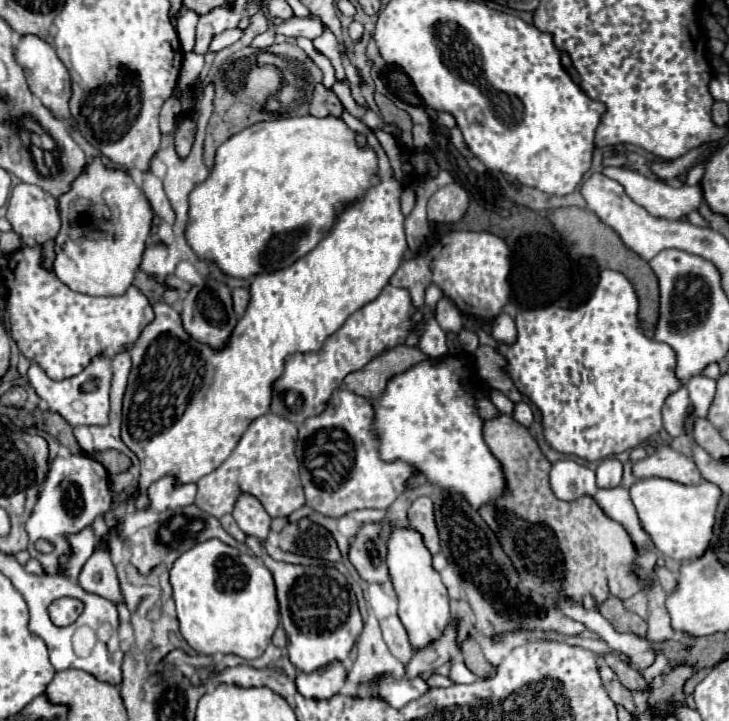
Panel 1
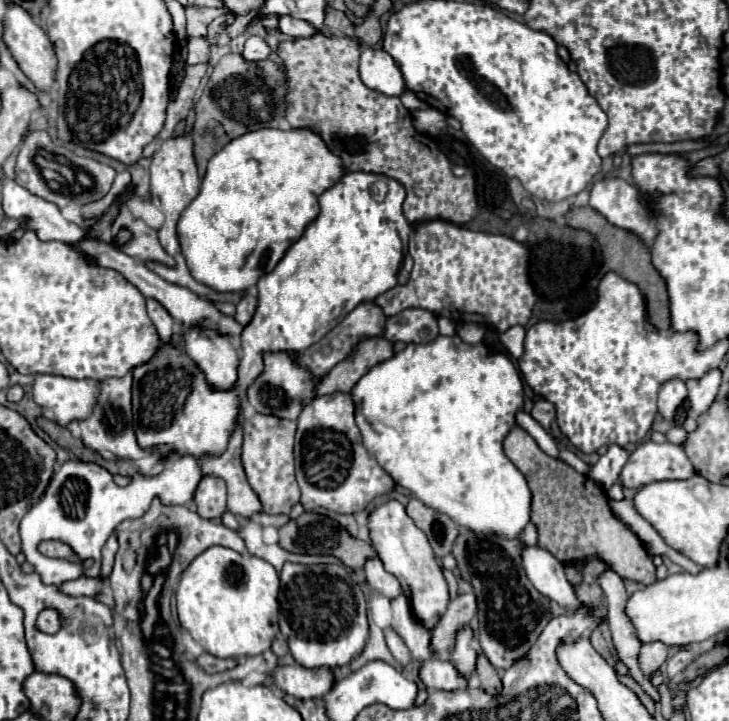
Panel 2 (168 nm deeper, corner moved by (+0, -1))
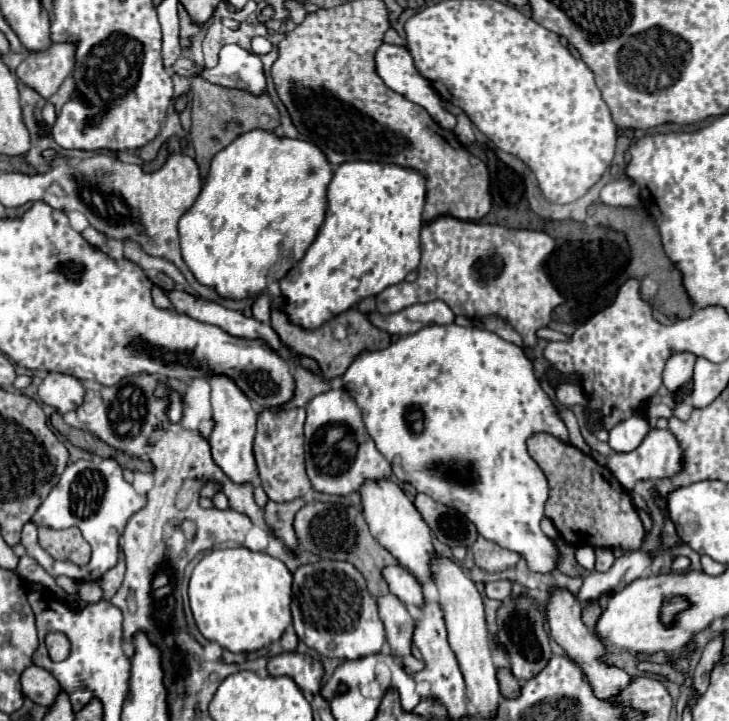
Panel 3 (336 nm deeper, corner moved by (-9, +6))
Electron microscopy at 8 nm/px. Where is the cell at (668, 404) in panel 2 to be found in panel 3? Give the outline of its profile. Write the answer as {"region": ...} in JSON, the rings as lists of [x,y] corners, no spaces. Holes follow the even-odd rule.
{"region":[[[681,351],[673,353],[667,359],[665,371],[663,371],[663,383],[667,385],[669,391],[677,391],[681,385],[685,385],[693,377],[693,365],[695,365],[695,355]]]}

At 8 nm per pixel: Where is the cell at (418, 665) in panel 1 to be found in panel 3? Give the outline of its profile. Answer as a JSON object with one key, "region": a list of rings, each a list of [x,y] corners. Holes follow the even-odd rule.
{"region":[[[499,579],[499,581],[495,581],[495,583],[487,583],[485,585],[485,593],[487,593],[487,597],[491,597],[491,599],[499,599],[499,601],[505,601],[505,599],[509,599],[511,595],[513,595],[513,581],[511,579]]]}

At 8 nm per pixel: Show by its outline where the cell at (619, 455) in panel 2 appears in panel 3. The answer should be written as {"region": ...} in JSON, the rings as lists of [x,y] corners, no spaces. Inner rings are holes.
{"region":[[[637,411],[633,413],[629,419],[625,421],[619,421],[611,431],[609,431],[609,447],[613,451],[619,451],[619,453],[627,453],[631,449],[637,449],[643,441],[643,437],[649,433],[649,423],[647,423],[647,417]]]}

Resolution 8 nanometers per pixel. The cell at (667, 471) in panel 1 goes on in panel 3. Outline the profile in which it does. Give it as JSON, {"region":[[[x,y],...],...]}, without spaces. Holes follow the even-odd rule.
{"region":[[[651,429],[637,449],[629,453],[613,453],[607,459],[607,467],[611,469],[615,479],[627,491],[631,491],[639,479],[663,479],[663,477],[673,477],[675,473],[679,473],[679,469],[683,467],[683,453],[679,449],[677,439],[667,429]]]}

